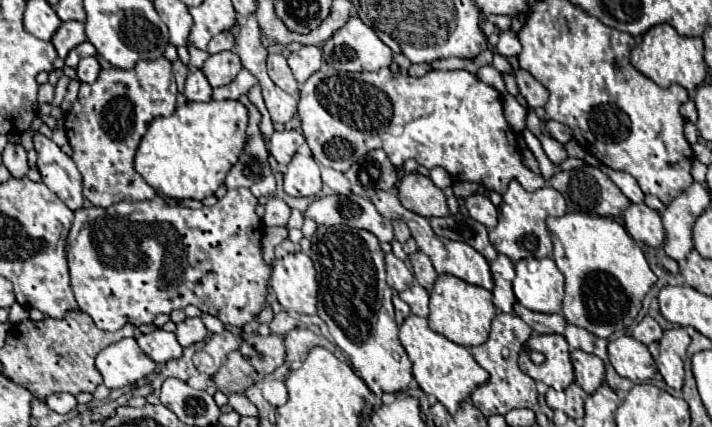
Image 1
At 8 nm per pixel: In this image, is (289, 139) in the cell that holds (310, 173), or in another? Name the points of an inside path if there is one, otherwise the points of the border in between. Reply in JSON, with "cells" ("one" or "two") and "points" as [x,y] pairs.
{"cells":"two","points":[[286,167],[292,161],[292,158],[294,157],[294,154],[296,154],[296,152],[299,150],[299,147],[301,147],[301,145],[305,143]]}

